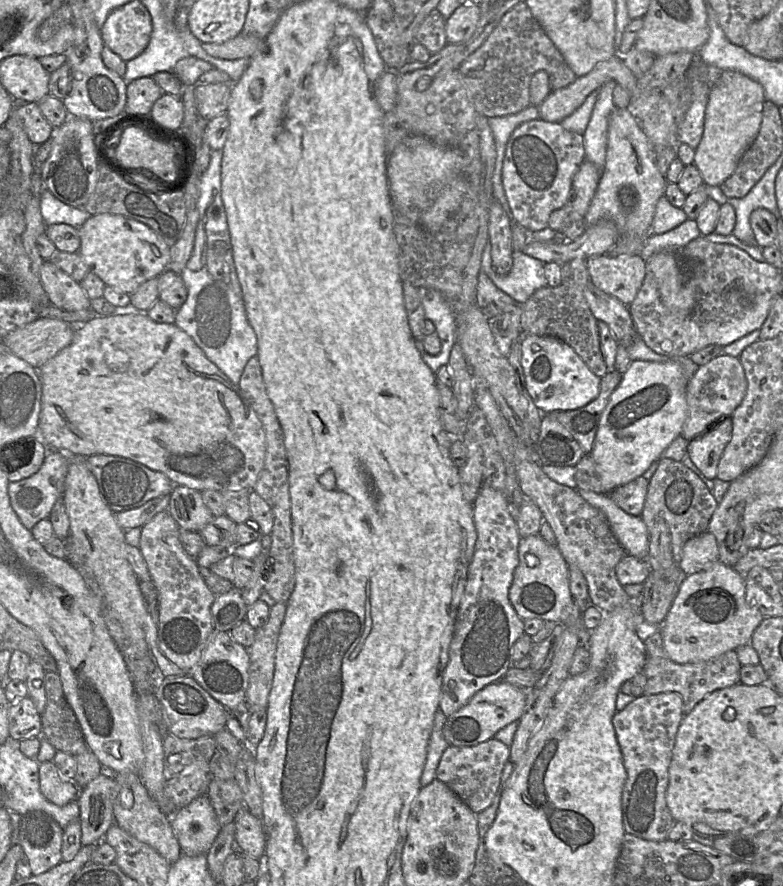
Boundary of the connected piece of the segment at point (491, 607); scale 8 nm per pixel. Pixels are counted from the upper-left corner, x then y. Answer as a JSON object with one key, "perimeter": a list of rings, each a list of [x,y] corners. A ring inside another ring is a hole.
{"perimeter":[[[482,484],[472,506],[477,539],[442,678],[439,707],[446,717],[466,705],[475,693],[503,679],[511,668],[512,647],[524,634],[524,621],[508,597],[514,570],[519,563],[521,540],[515,513],[506,495],[487,484]]]}

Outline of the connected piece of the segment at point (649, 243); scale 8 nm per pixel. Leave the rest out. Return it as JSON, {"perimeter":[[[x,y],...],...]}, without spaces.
{"perimeter":[[[688,218],[679,226],[663,234],[650,232],[645,238],[644,246],[639,255],[646,261],[653,254],[661,251],[676,251],[679,253],[682,247],[700,235],[696,221]]]}

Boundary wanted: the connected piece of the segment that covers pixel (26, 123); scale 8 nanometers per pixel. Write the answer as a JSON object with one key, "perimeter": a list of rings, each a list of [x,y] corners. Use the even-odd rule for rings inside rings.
{"perimeter":[[[15,102],[14,110],[33,144],[42,144],[50,137],[53,126],[43,116],[38,103]]]}

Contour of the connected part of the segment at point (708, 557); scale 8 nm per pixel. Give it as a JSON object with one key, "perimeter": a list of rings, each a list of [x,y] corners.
{"perimeter":[[[705,531],[684,544],[678,566],[686,575],[691,575],[711,567],[718,560],[716,538],[709,531]]]}

